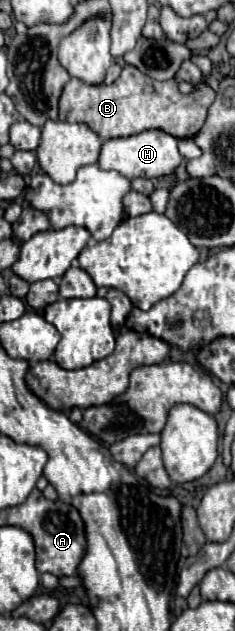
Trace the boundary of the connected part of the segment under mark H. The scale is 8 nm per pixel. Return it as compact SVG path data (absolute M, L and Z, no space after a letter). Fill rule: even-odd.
M144 130L134 136L106 140L102 144L100 158L98 158L98 166L102 170L116 170L116 172L124 174L128 180L134 180L138 176L140 178L158 178L158 176L172 174L180 166L180 162L182 162L182 156L178 152L178 140L162 130Z

